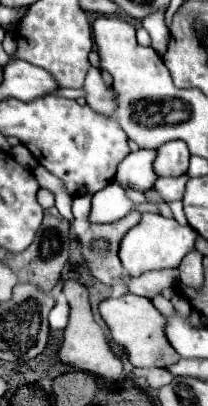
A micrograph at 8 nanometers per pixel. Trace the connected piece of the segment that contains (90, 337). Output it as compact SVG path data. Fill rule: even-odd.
M66 280L64 292L66 292L66 298L68 298L68 304L70 304L70 324L64 330L64 342L62 342L62 348L58 352L60 360L74 366L74 368L78 368L78 370L92 372L92 374L100 376L106 382L116 380L122 374L124 364L122 364L122 358L112 352L112 348L110 348L110 344L104 336L104 330L94 320L86 286L82 286L76 280Z

